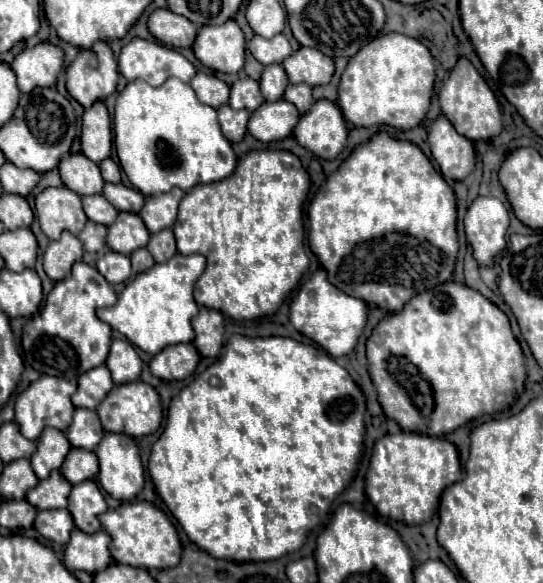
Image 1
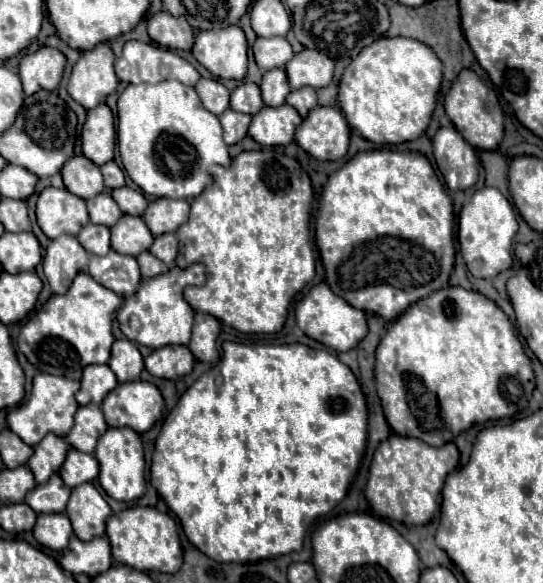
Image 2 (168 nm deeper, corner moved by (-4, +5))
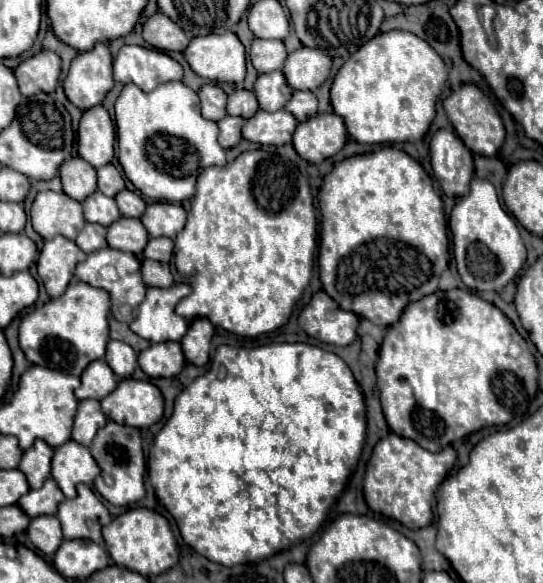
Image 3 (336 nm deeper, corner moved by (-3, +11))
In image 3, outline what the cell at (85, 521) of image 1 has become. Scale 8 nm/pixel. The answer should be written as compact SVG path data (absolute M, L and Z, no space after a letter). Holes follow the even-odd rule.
M78 485L78 497L62 501L56 517L62 525L64 539L90 539L98 545L104 545L102 527L112 521L88 485Z

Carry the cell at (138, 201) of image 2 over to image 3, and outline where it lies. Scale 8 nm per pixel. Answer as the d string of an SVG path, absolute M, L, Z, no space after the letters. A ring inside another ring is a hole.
M124 189L124 191L120 191L116 197L116 203L118 203L118 209L120 209L120 213L124 215L124 217L140 217L142 213L144 213L144 209L146 209L146 203L142 201L142 197L140 195L136 195L136 193L132 193L132 191L128 191L128 189Z

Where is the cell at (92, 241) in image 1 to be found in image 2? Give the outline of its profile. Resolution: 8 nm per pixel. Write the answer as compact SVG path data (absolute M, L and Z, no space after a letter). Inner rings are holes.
M87 223L81 233L77 235L79 243L91 253L91 255L107 255L111 249L111 241L109 241L111 233L109 227L97 227L95 223Z

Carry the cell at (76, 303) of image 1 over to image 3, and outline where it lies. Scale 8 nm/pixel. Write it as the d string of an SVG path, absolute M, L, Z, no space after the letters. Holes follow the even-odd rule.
M72 281L58 299L24 315L20 323L20 347L32 365L80 377L90 361L104 357L108 343L108 315L110 295L106 291Z

